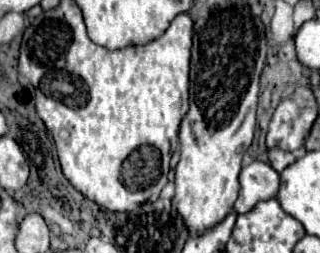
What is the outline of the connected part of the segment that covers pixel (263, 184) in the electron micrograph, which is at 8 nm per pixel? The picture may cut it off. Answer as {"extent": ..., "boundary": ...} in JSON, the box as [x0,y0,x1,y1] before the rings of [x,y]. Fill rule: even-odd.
{"extent":[235,159,279,215],"boundary":[[[257,159],[241,169],[239,181],[241,181],[241,191],[235,203],[235,211],[239,215],[251,211],[257,201],[275,197],[279,191],[279,173],[269,163]]]}

